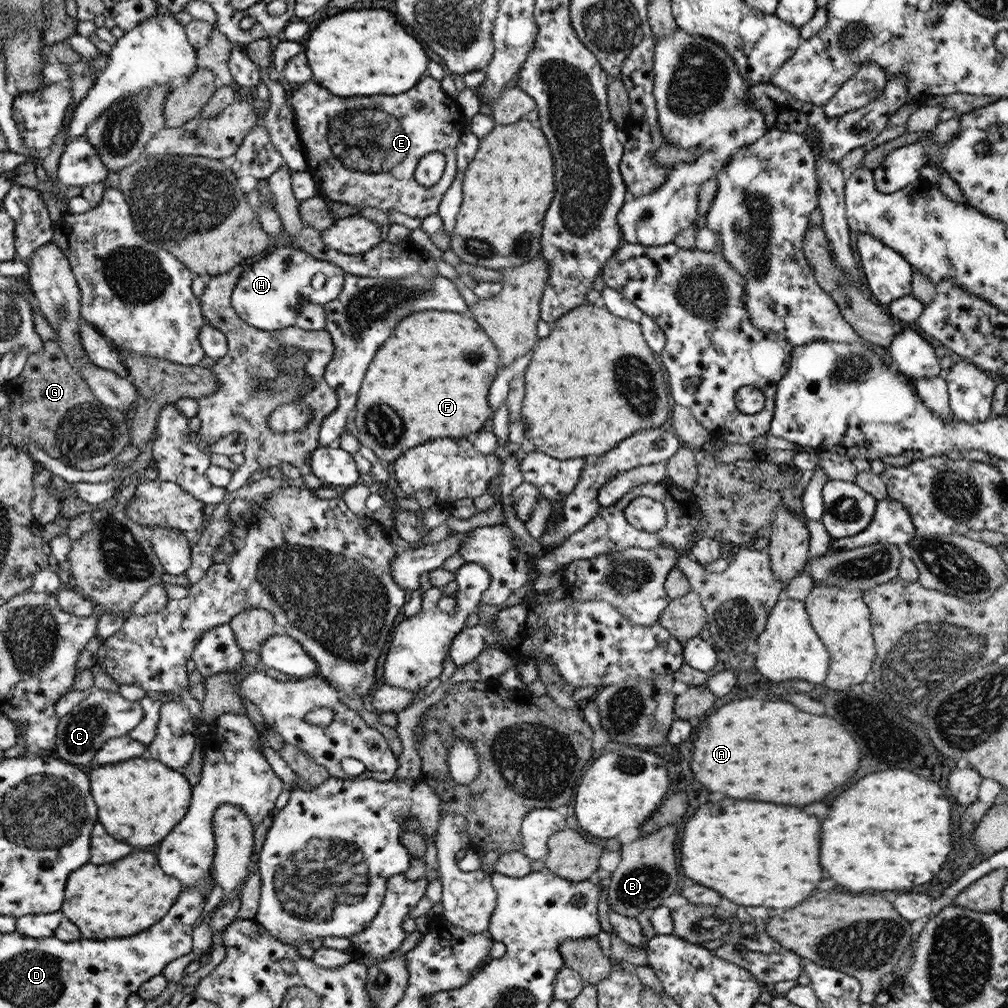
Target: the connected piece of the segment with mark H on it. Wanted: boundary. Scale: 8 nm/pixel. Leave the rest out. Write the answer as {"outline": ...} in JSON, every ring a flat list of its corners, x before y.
{"outline":[[276,246,260,261,246,265,231,294,232,307,246,323,267,331,292,326,306,302,326,304,343,290,346,271,333,262,317,259,298,247]]}

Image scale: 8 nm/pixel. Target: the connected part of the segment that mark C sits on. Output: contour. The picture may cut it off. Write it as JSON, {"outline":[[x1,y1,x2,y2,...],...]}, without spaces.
{"outline":[[98,689,92,691,72,711,60,718,58,736,53,755,74,765,88,768,94,762,96,752,111,738,128,735,130,730,140,724,144,709,139,701,124,699,120,693]]}

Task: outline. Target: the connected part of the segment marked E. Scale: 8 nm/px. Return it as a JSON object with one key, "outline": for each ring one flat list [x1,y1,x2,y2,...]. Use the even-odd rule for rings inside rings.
{"outline":[[424,76,412,90,398,96,376,96,374,102,372,96,338,98,322,86,318,86,318,82,314,80,288,92,298,136,305,150,308,164,306,171,312,175,315,183,319,184,322,194,328,200,357,206,360,209,372,206,385,213,396,210,418,219,438,214,442,197,456,176,457,144,470,123,462,114,462,108,457,101,444,92,438,80],[432,152,441,153,445,157,445,169,438,184,426,188,416,182,414,172,419,161]]}

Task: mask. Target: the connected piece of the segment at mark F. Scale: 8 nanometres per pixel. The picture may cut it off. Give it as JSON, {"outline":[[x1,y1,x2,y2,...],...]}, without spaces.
{"outline":[[427,310,410,314,406,318,402,318,394,328,392,336,378,349,374,357,372,370,368,370,368,378,364,378,362,389,359,391,359,401,355,406,356,417,353,418,354,426,358,430,359,443,366,448,370,448,372,452,379,458,379,460,386,465,393,463,396,458,403,452,407,452,413,446,424,444,438,438,467,438,471,433,480,431,487,421,493,421,495,412,490,404,488,404,488,392,490,392,490,384,496,378,498,372,498,362,500,362,500,351,496,349,492,339,484,333,484,329,480,327,476,319,469,318,463,313,456,312,442,312,440,310]]}

